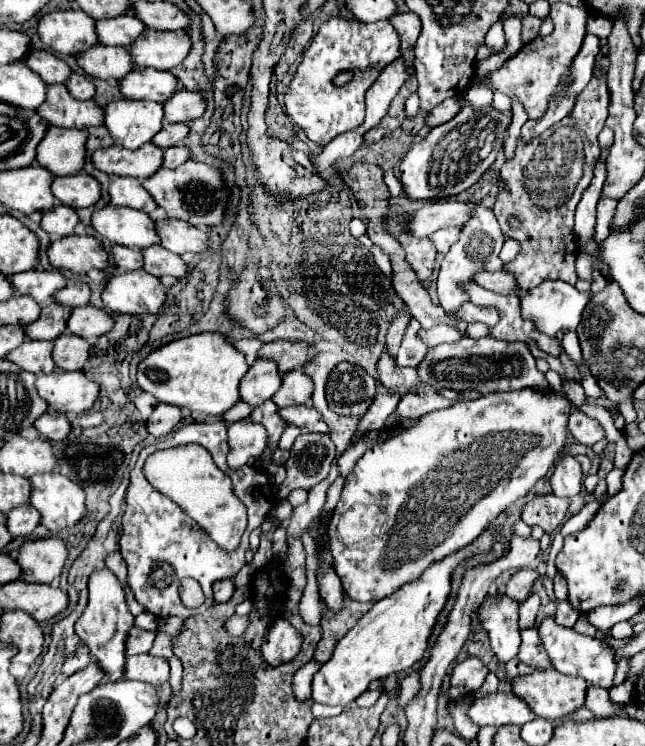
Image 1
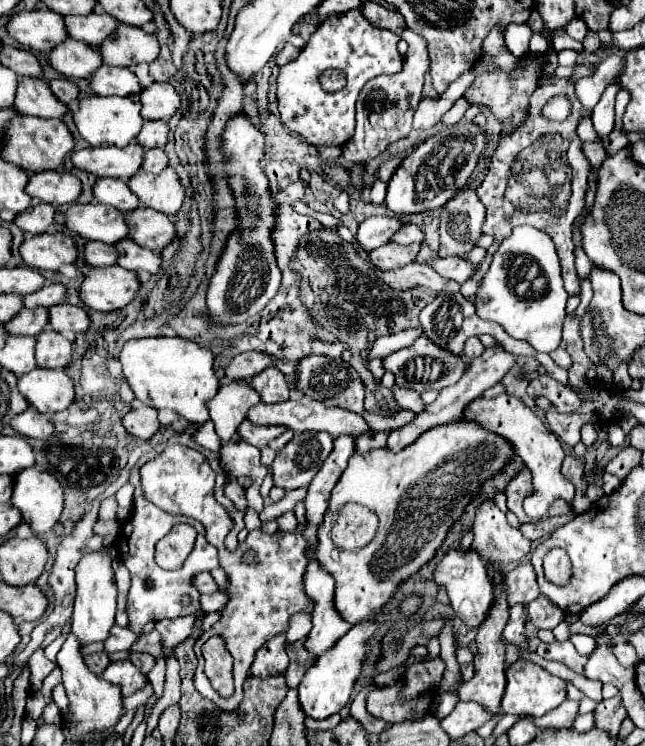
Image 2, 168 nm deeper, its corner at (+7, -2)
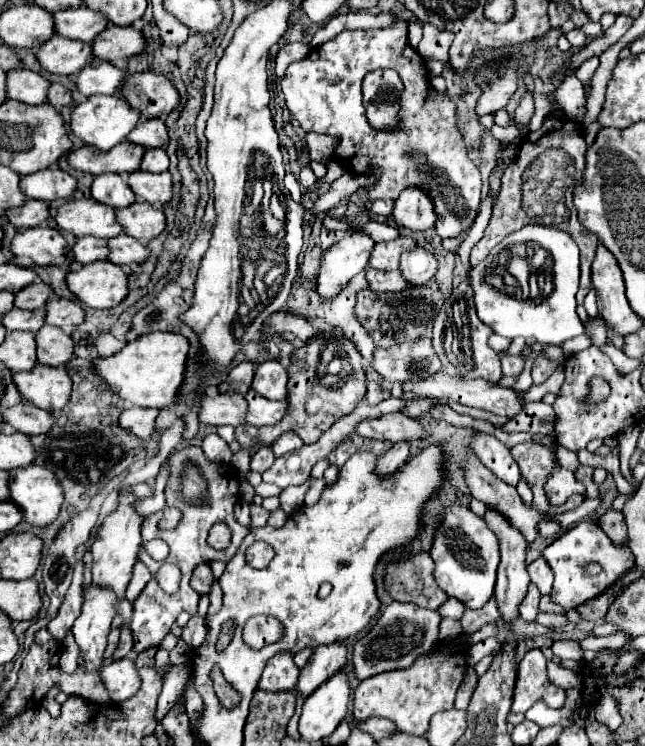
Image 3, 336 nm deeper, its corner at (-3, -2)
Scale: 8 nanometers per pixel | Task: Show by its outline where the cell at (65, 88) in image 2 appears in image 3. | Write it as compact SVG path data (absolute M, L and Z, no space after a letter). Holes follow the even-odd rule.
M54 83L54 85L50 87L50 91L48 91L48 101L50 101L50 105L54 105L54 107L72 105L72 93L70 93L64 85Z

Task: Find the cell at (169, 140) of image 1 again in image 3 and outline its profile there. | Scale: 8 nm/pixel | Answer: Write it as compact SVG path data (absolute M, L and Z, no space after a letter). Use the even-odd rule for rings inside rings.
M148 119L144 123L138 123L138 127L134 127L134 131L130 131L130 135L126 139L142 145L146 149L166 147L168 145L168 129L162 119Z

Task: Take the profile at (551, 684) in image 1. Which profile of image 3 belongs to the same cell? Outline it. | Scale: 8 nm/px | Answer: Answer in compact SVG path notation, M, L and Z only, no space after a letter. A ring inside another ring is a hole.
M532 649L518 663L512 713L526 713L538 699L544 699L552 709L560 709L566 701L566 689L556 687L548 679L546 657L540 649Z

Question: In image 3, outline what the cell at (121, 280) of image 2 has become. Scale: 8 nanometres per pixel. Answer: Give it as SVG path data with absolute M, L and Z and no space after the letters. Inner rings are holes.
M98 261L72 271L68 277L70 291L92 309L118 307L128 295L128 273L110 261Z

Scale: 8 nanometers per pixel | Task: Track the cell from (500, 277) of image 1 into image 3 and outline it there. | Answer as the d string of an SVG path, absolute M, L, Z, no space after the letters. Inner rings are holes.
M416 247L414 251L406 251L402 253L402 259L400 259L400 271L402 271L402 277L412 283L412 285L424 285L428 283L436 271L438 271L438 259L434 253L422 249L422 247Z

